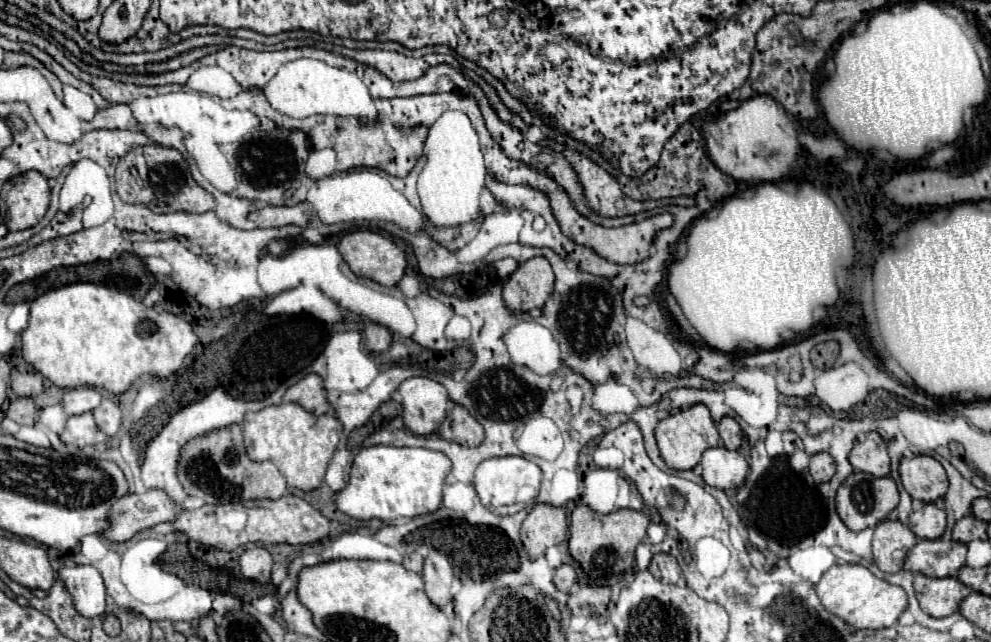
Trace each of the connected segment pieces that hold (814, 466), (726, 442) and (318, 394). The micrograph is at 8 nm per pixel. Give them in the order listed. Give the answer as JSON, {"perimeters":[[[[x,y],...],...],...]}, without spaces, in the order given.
{"perimeters":[[[[817,452],[809,458],[809,474],[817,484],[829,482],[831,476],[835,474],[835,460],[831,458],[829,452]]],[[[725,416],[721,422],[719,422],[719,434],[723,438],[723,446],[729,448],[729,450],[737,450],[741,446],[741,440],[743,440],[743,432],[741,432],[741,426],[735,422],[735,418],[731,416]]],[[[307,374],[303,380],[293,384],[285,392],[283,402],[295,402],[295,404],[303,406],[313,416],[321,416],[331,410],[327,392],[323,388],[323,378],[317,374]]]]}

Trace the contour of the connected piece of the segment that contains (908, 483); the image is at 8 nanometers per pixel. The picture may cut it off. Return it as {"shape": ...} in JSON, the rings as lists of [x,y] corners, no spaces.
{"shape":[[[913,456],[901,458],[899,474],[903,488],[911,498],[925,502],[937,502],[947,492],[947,474],[941,462],[933,456]]]}

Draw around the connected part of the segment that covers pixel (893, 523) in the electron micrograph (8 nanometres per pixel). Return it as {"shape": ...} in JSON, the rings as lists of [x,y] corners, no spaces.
{"shape":[[[883,520],[873,534],[873,556],[883,572],[897,572],[899,564],[893,560],[895,550],[907,550],[917,544],[911,528],[899,520]]]}

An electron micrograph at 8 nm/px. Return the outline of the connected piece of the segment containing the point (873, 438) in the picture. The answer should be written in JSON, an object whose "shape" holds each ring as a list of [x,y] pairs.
{"shape":[[[869,432],[863,440],[859,440],[851,454],[849,462],[853,468],[873,474],[873,476],[887,476],[889,474],[889,456],[887,444],[877,432]]]}

